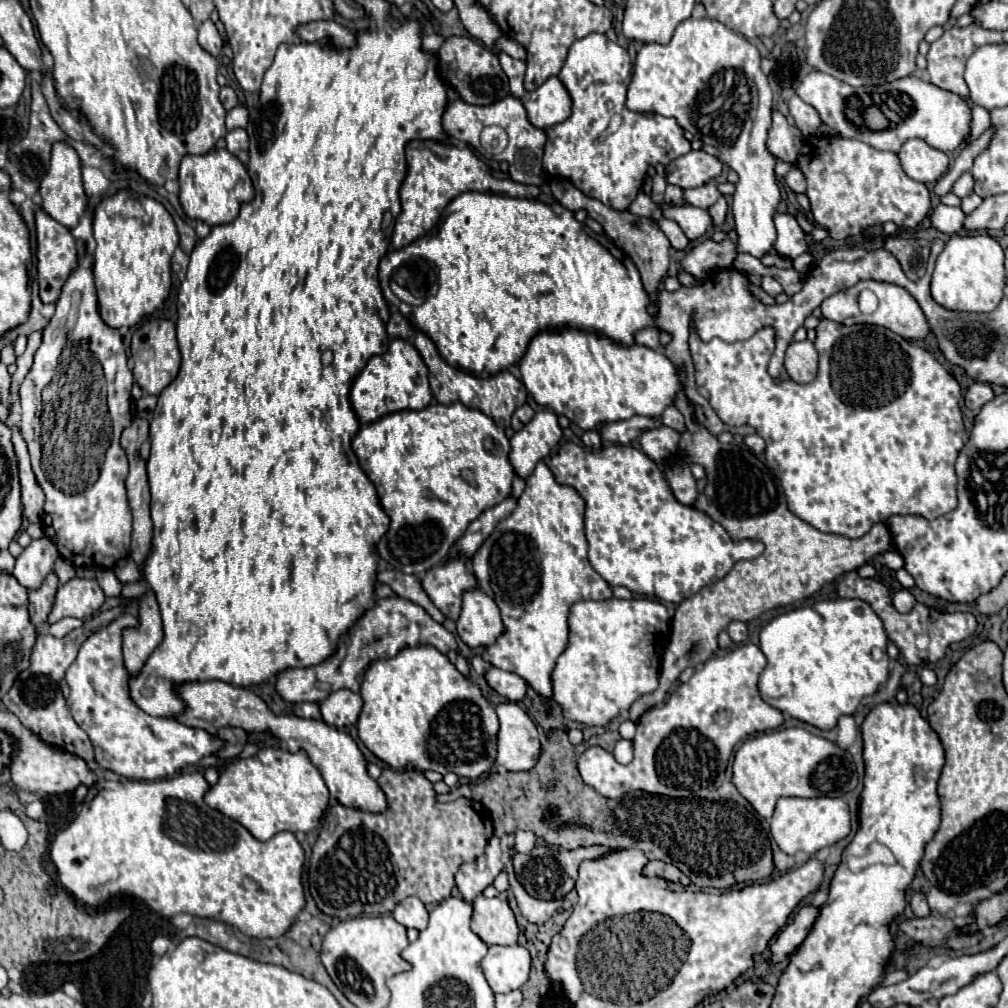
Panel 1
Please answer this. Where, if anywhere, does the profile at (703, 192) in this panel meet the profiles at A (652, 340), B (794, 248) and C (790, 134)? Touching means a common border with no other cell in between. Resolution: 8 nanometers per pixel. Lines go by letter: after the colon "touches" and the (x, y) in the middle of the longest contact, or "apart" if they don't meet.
A: apart
B: apart
C: apart

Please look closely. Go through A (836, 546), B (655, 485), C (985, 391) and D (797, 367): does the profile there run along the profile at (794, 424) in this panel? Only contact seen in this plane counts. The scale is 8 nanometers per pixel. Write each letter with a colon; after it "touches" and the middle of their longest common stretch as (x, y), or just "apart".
A: touches (807, 521)
B: apart
C: touches (961, 402)
D: touches (816, 371)

